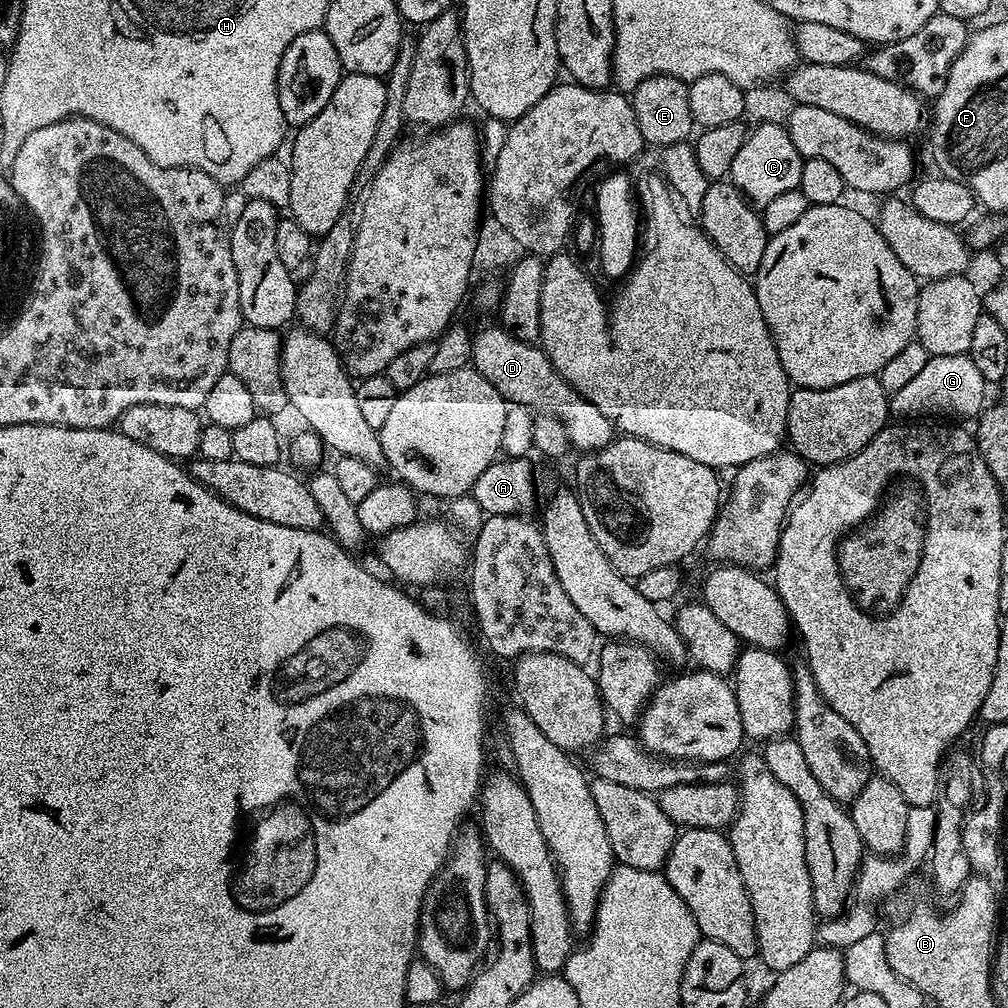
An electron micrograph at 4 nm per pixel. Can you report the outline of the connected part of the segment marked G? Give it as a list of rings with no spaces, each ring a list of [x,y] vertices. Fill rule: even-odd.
[[[967,353],[962,355],[931,356],[925,369],[902,389],[891,393],[889,411],[898,418],[924,418],[926,414],[954,414],[977,417],[986,401],[987,381],[979,373]]]

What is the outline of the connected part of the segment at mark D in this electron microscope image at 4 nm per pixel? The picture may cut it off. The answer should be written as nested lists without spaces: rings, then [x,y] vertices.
[[[503,326],[495,327],[484,328],[473,335],[471,367],[482,374],[482,378],[486,378],[486,382],[490,382],[490,386],[494,386],[494,390],[498,390],[498,394],[502,394],[502,398],[509,404],[521,404],[531,408],[533,413],[545,412],[558,418],[558,422],[566,426],[569,445],[575,451],[577,448],[577,453],[587,454],[606,447],[614,439],[614,429],[606,414],[602,414],[594,402],[579,396],[556,373],[543,348],[516,339]]]

